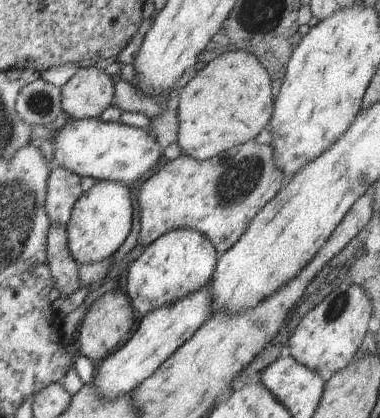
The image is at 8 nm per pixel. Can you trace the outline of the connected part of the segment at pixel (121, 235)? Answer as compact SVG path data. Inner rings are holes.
M116 181L97 182L73 206L69 223L65 227L69 251L80 266L113 257L131 232L132 225L131 186Z

